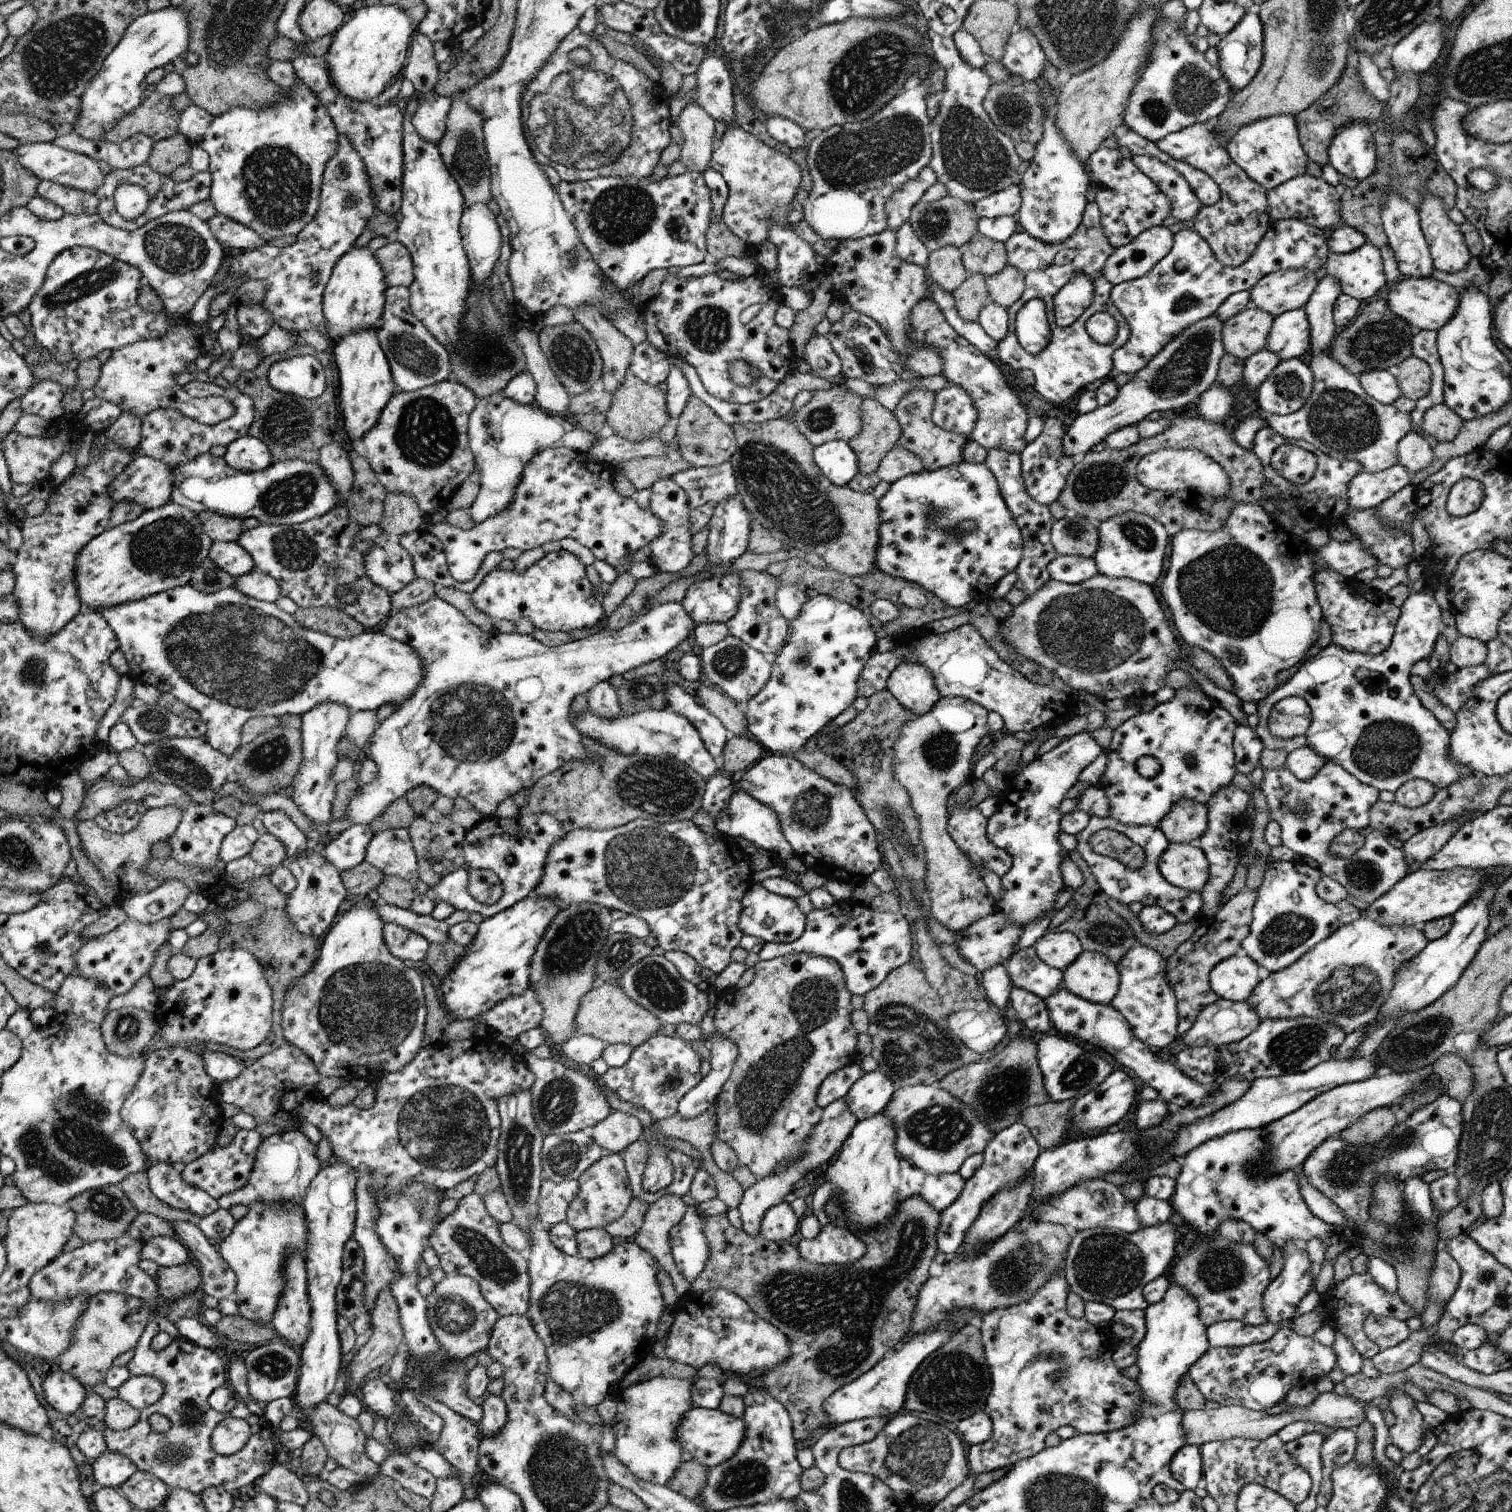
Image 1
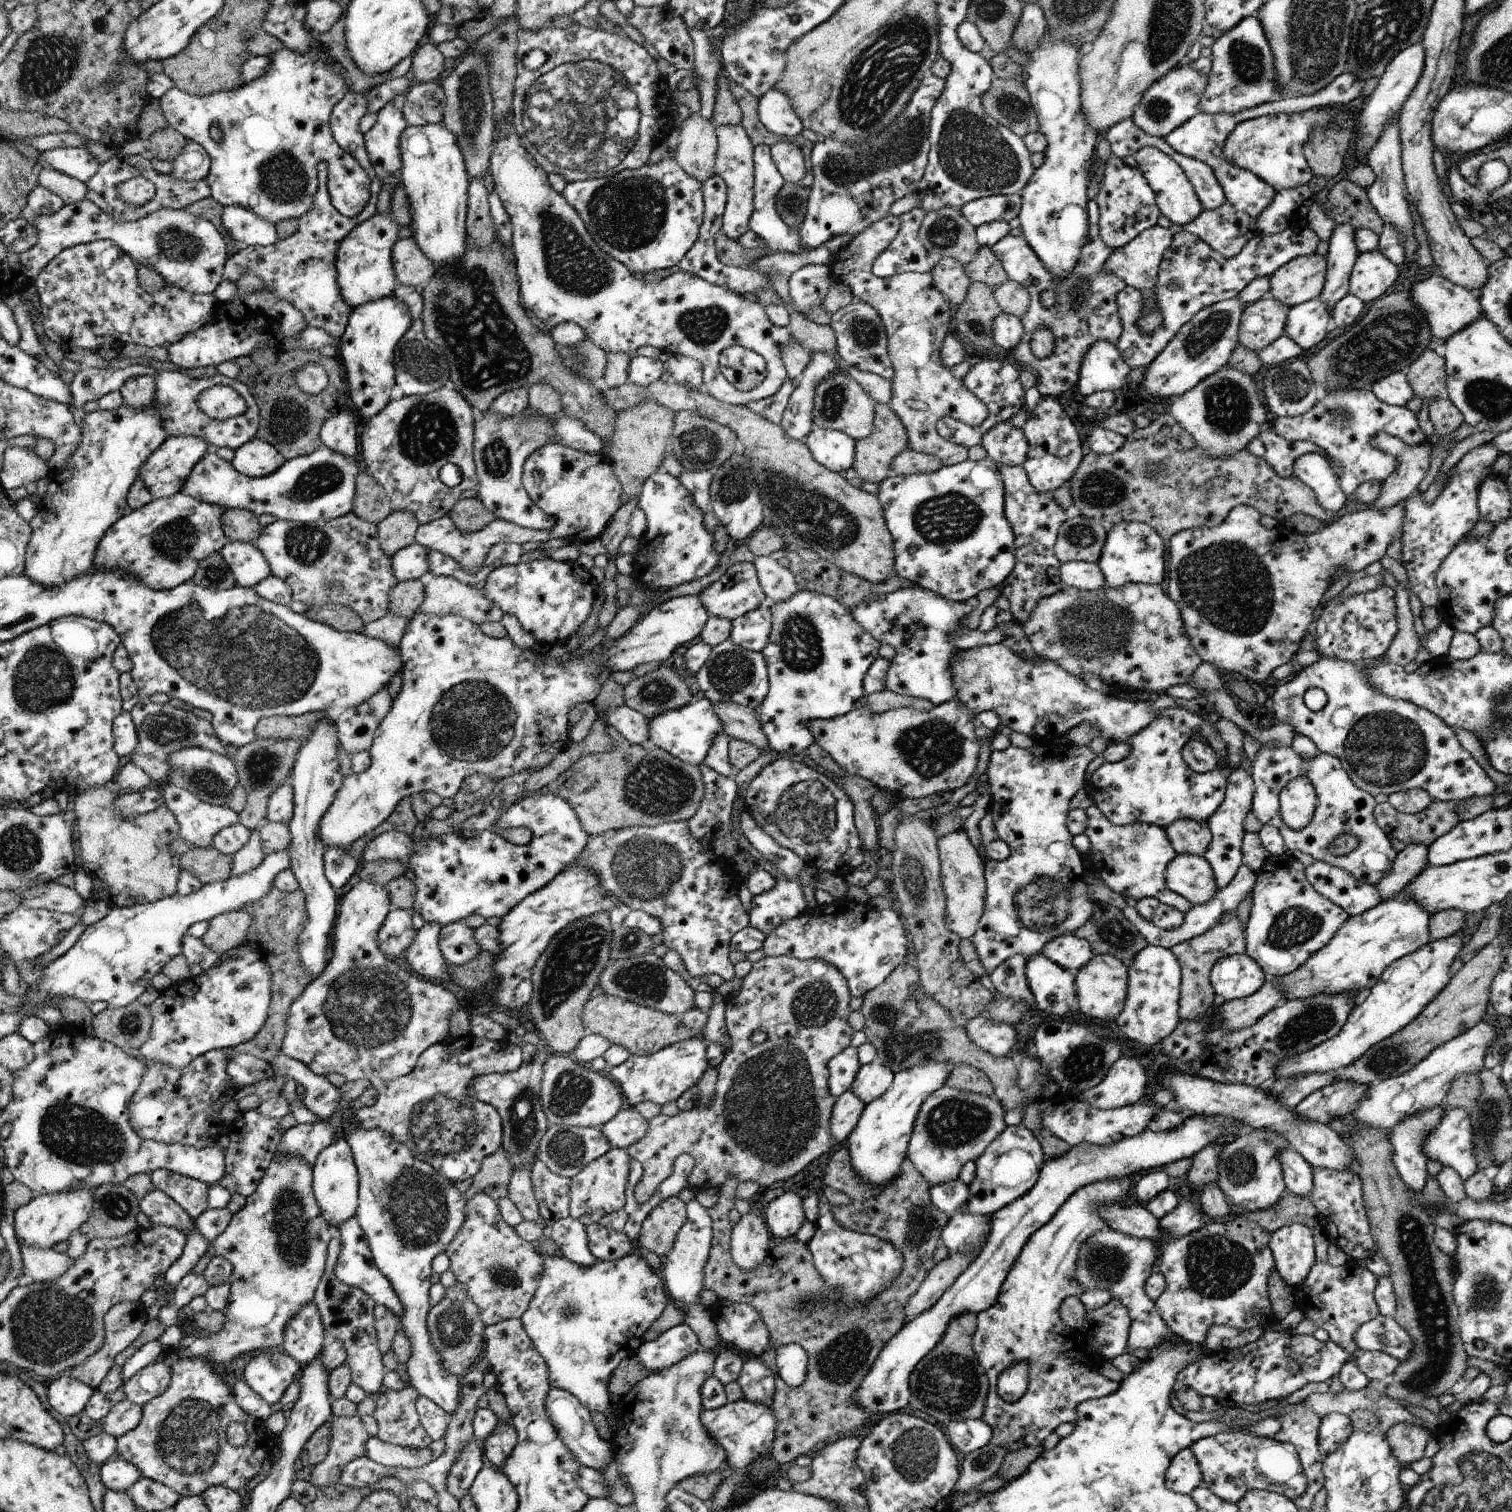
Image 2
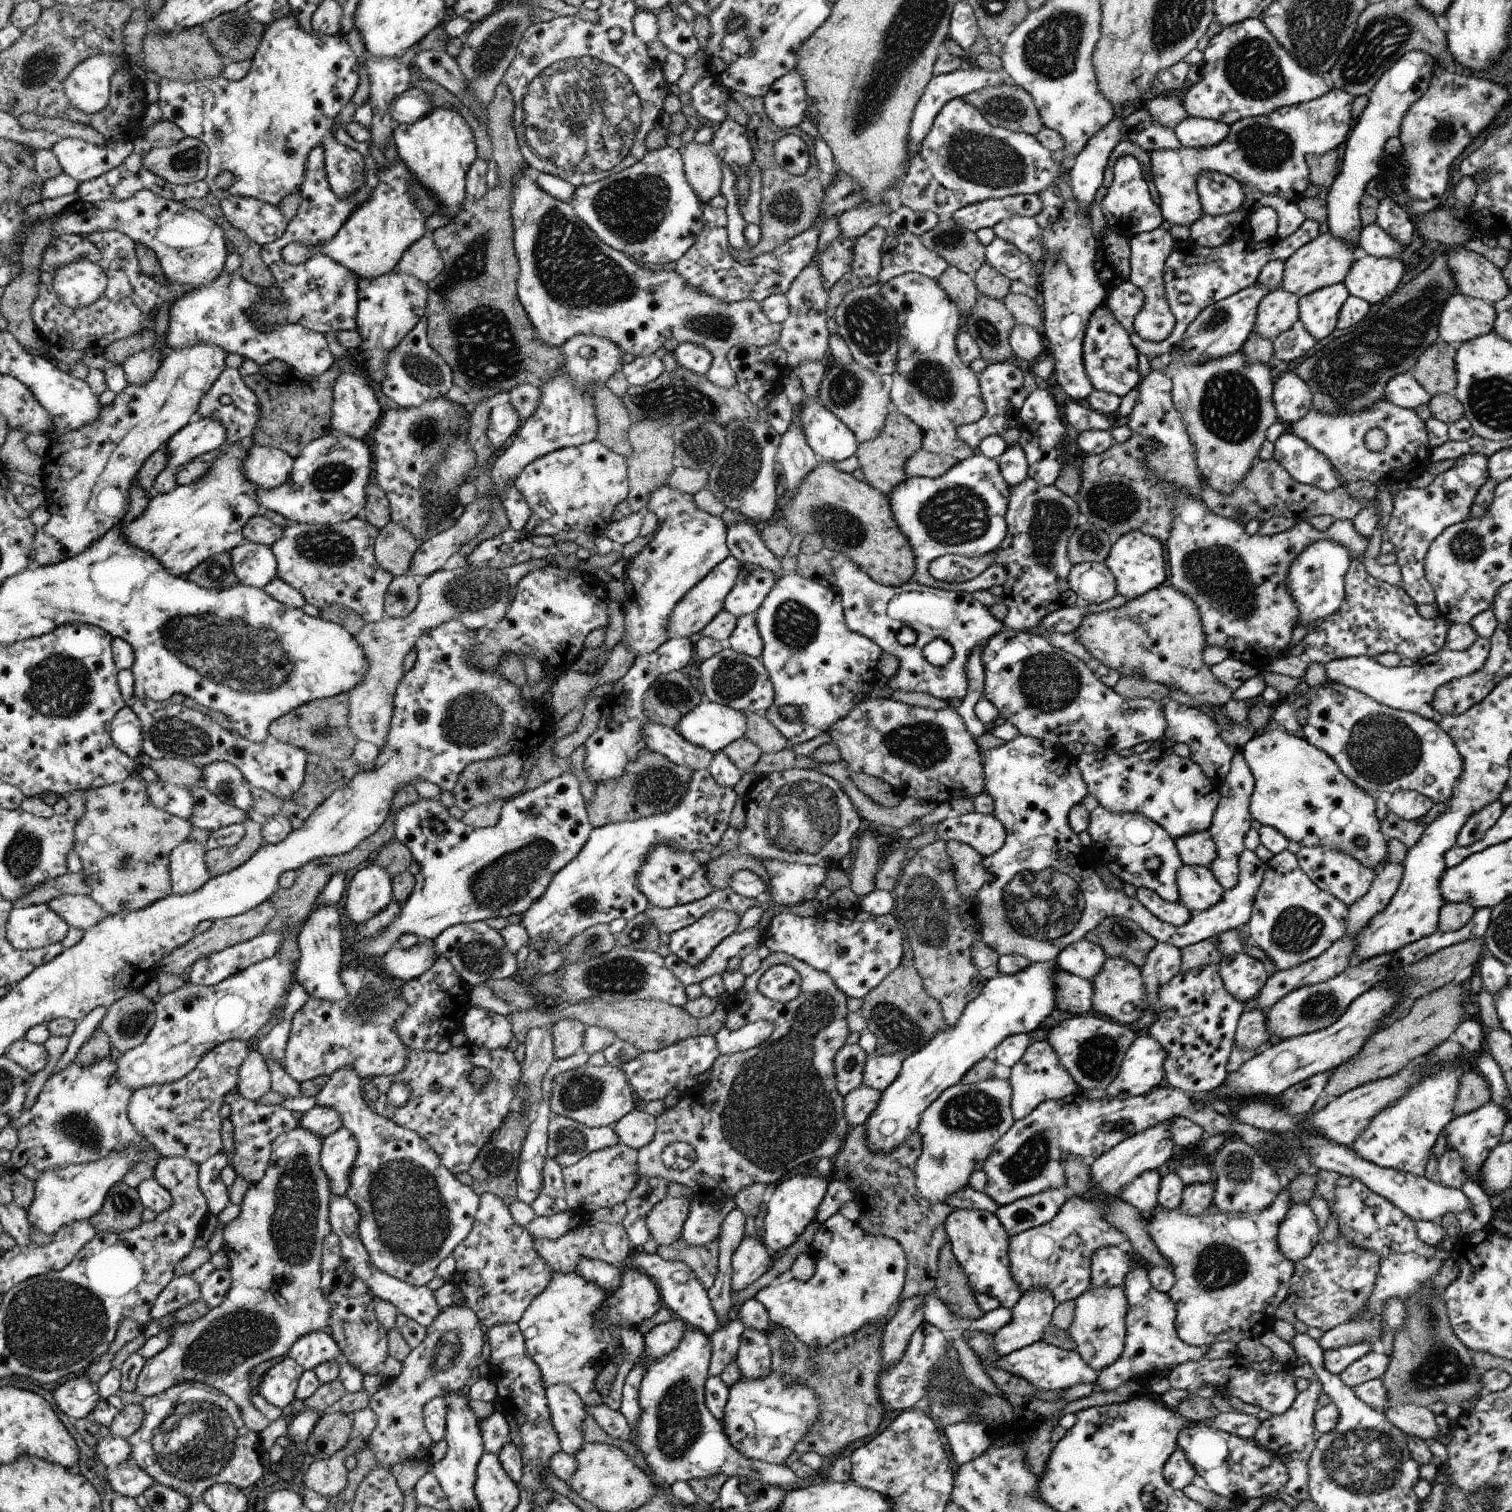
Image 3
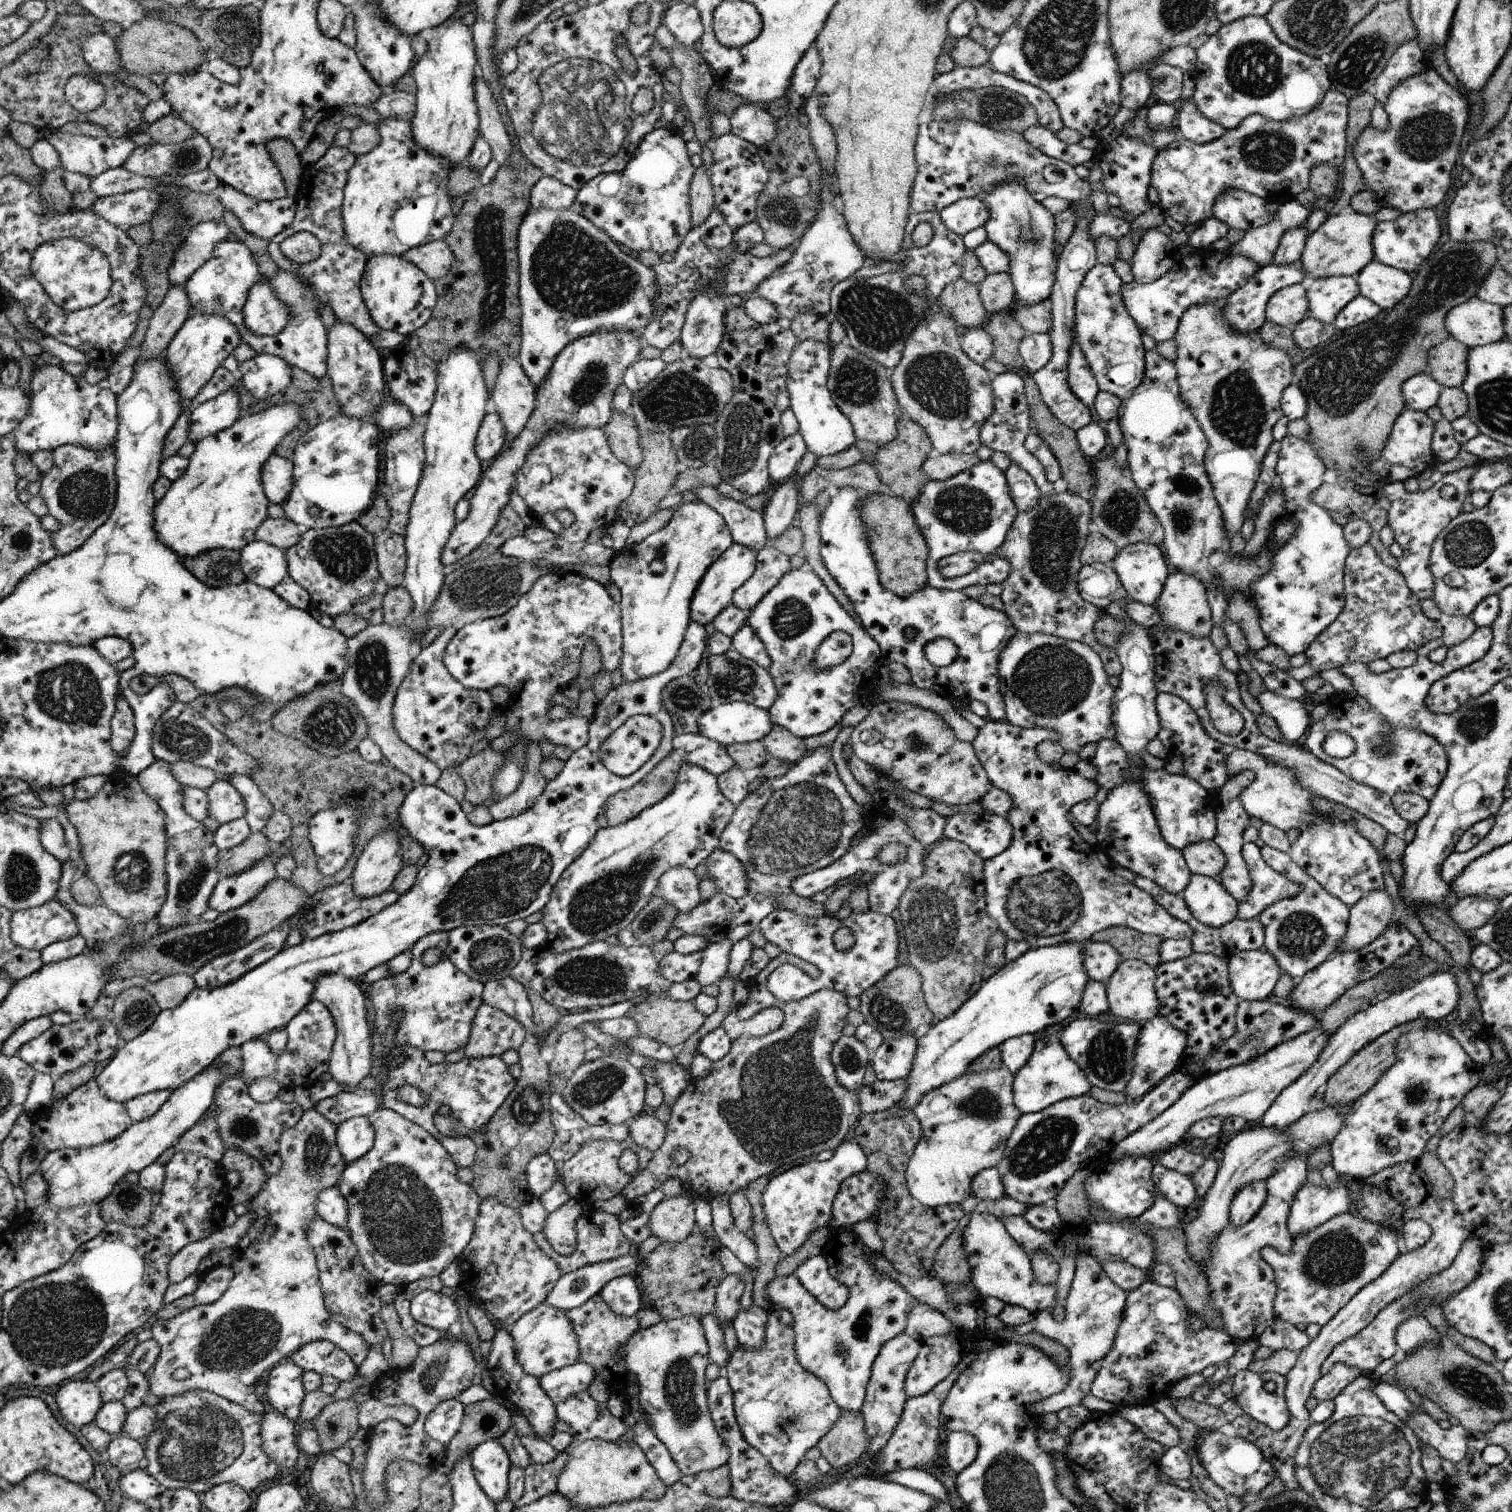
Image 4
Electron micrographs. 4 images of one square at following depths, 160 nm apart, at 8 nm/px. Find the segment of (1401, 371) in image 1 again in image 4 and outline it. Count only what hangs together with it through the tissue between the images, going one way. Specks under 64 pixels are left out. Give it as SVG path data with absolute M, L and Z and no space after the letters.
M1449 336L1432 347L1428 355L1428 374L1444 387L1461 387L1467 375L1469 348Z

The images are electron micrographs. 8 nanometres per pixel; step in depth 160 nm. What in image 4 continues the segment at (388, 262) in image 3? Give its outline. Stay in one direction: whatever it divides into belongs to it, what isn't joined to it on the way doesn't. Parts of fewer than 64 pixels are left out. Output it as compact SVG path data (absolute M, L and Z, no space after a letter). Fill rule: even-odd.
M401 118L384 119L376 126L381 136L380 143L374 150L365 155L357 155L355 165L349 170L348 182L343 190L341 206L344 240L350 246L356 247L367 258L376 255L402 256L411 248L423 244L444 240L454 228L457 215L452 212L452 200L448 194L446 179L454 169L445 157L428 155L425 149L414 140L412 122ZM300 231L280 243L282 254L300 265L316 260L322 254L319 238L310 231Z

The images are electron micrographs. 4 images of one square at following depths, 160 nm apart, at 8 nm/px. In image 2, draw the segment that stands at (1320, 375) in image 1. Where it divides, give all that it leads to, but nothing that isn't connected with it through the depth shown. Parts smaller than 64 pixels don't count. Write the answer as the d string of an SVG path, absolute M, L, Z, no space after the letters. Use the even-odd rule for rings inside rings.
M1350 224L1337 225L1327 252L1327 271L1319 299L1331 311L1334 305L1349 293L1349 278L1360 254L1356 248L1355 230ZM1370 388L1332 389L1308 412L1295 417L1277 417L1269 425L1276 434L1291 441L1310 441L1319 446L1324 455L1330 455L1332 459L1337 460L1337 463L1343 466L1339 485L1346 496L1353 494L1363 482L1384 483L1394 472L1395 457L1370 444L1370 439L1378 433L1398 437L1411 447L1427 440L1420 428L1417 413L1406 406L1389 405L1379 401Z

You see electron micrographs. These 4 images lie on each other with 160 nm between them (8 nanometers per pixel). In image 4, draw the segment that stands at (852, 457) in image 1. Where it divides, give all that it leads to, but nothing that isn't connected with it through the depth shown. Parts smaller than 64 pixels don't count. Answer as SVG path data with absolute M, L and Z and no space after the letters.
M808 339L797 343L793 348L787 364L787 387L790 397L790 408L796 415L799 432L805 439L808 450L817 457L838 454L857 442L853 431L853 423L848 414L843 413L834 402L829 391L828 378L832 370L832 347L830 343L822 343Z

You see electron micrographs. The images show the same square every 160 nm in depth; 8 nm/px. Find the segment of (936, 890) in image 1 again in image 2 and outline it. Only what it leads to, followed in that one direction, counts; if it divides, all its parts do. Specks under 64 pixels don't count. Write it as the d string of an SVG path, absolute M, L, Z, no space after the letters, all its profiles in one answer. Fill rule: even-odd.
M954 698L935 705L930 710L918 711L906 707L888 712L872 713L867 704L834 719L813 720L813 740L843 768L846 773L863 776L878 788L900 798L926 798L933 794L954 791L964 786L977 770L982 740L976 737L978 718L960 699ZM964 830L949 833L938 838L941 859L941 880L947 896L946 924L961 938L974 936L985 909L986 885L985 863L976 848L970 843Z

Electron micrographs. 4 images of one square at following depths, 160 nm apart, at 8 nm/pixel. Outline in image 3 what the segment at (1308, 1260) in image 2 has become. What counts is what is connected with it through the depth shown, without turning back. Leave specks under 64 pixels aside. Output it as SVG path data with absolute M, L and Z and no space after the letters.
M1306 1203L1292 1204L1288 1209L1287 1215L1280 1223L1279 1231L1277 1234L1277 1245L1280 1252L1294 1263L1306 1258L1312 1249L1318 1244L1322 1231L1318 1228L1318 1222L1316 1222L1316 1216L1312 1213L1312 1210Z

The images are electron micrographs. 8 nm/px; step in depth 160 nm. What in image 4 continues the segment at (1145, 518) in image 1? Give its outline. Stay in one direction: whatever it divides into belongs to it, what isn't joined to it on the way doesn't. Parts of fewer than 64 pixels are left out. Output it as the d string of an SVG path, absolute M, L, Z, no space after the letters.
M1129 544L1119 549L1111 566L1130 598L1156 606L1157 598L1170 574L1159 545Z

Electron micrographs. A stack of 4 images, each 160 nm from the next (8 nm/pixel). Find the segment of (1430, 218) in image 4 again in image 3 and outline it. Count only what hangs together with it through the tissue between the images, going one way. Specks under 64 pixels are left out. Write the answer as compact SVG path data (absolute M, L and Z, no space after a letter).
M1376 223L1373 225L1368 225L1362 228L1360 236L1359 236L1359 241L1358 241L1358 246L1361 250L1361 254L1366 254L1366 255L1372 255L1375 257L1392 257L1393 259L1400 259L1399 256L1406 250L1406 248L1410 247L1403 247L1397 240L1394 240L1391 236L1388 236L1384 230L1382 230Z

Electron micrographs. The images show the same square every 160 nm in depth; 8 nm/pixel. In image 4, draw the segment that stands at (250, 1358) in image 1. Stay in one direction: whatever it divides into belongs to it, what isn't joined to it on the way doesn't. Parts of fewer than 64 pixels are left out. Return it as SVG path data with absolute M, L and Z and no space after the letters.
M282 1361L272 1372L267 1381L266 1396L274 1410L284 1413L290 1420L300 1421L301 1404L305 1398L305 1386L302 1386L301 1365L294 1361Z

